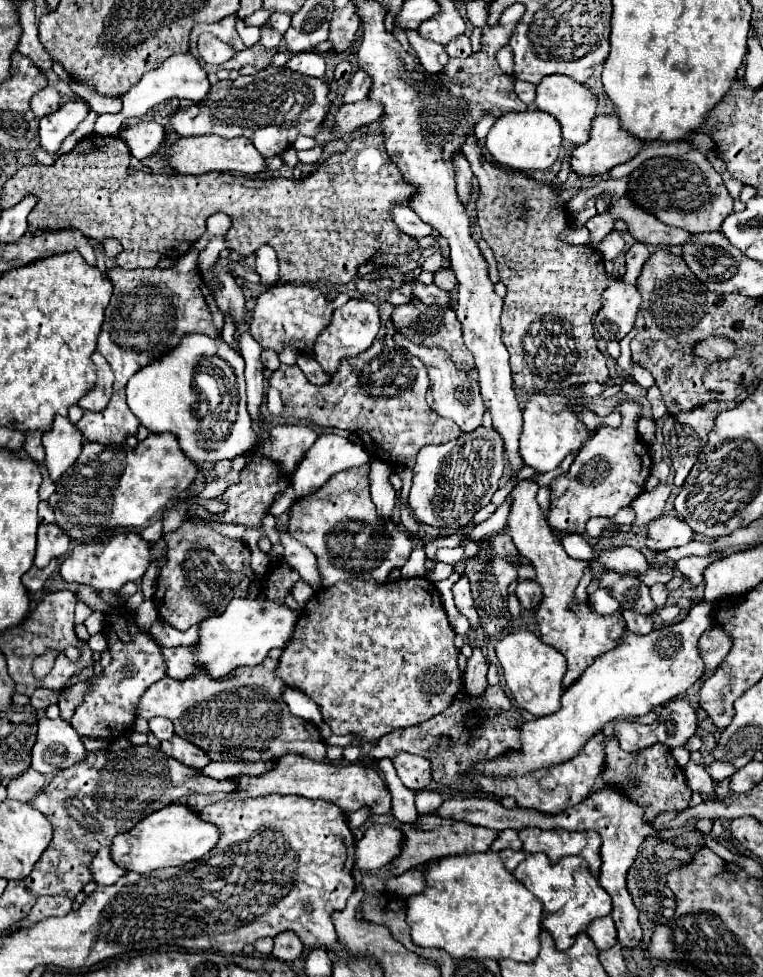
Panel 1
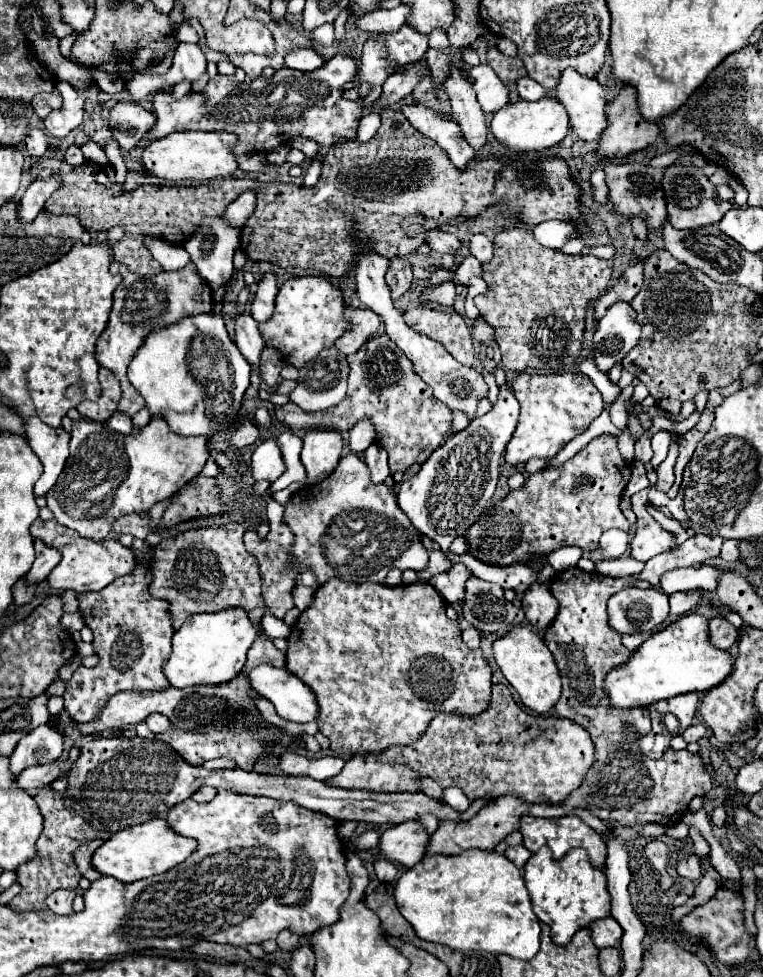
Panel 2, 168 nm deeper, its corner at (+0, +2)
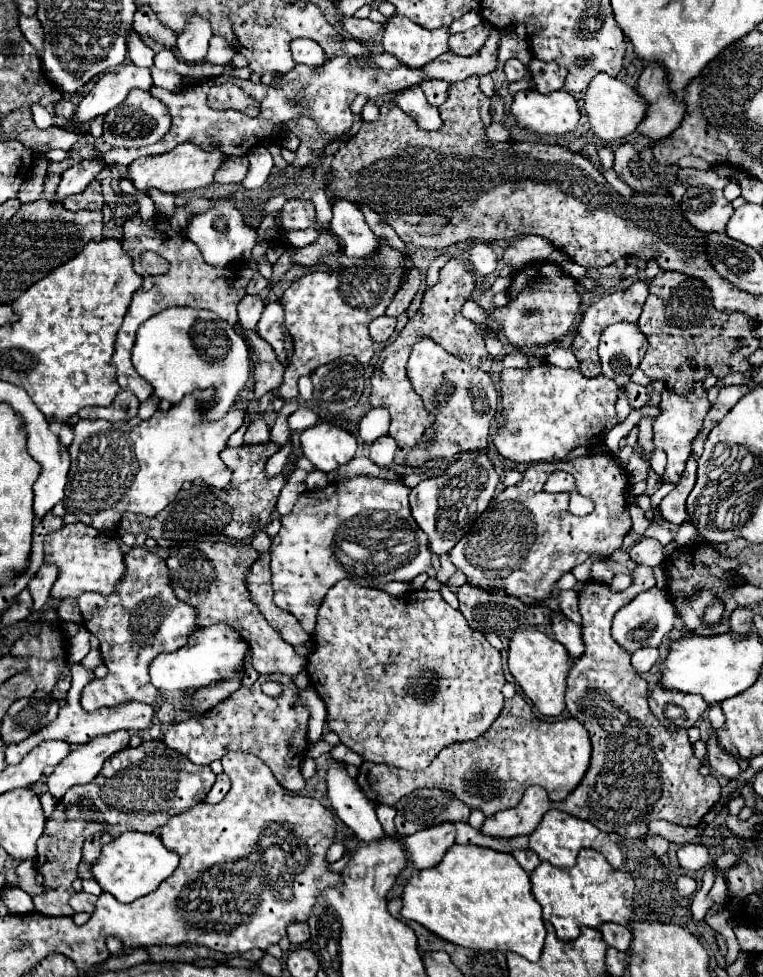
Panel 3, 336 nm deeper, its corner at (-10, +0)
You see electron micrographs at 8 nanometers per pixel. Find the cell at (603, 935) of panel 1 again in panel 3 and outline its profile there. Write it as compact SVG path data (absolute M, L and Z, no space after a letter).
M605 923L599 927L605 943L609 947L615 947L619 951L627 951L629 943L631 943L631 931L627 925L617 925L617 923Z

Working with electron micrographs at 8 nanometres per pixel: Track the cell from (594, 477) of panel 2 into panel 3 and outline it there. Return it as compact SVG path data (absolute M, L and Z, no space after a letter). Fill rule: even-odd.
M587 455L587 457L575 457L571 461L555 461L555 463L535 463L529 465L523 473L523 479L513 485L503 489L493 503L481 513L477 523L471 527L469 535L449 551L451 563L465 573L467 583L485 591L505 591L511 597L521 599L525 605L533 607L537 603L543 603L545 599L551 597L551 587L555 581L559 581L561 575L573 571L579 563L587 561L591 553L603 553L609 557L613 551L621 549L623 537L631 529L631 517L627 509L627 499L625 491L629 487L627 475L617 467L611 455ZM553 471L567 471L575 477L575 487L579 495L585 495L593 499L595 511L585 517L577 517L569 513L569 493L547 493L543 489L547 477Z

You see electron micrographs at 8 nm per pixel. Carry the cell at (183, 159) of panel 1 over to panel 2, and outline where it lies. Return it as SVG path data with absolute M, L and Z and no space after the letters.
M185 131L185 133L171 133L159 141L153 141L143 151L143 169L151 175L169 179L169 181L205 181L205 179L217 179L217 177L229 177L239 169L237 155L233 153L233 147L239 143L239 137L235 133L227 131L215 131L215 133L201 133L201 131Z

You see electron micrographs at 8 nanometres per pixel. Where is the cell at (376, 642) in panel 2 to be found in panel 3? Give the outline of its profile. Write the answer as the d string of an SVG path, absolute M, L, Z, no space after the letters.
M339 581L333 589L329 589L329 593L325 595L325 599L321 603L313 643L315 643L315 647L313 647L313 653L307 657L305 669L311 677L313 689L319 693L319 697L323 699L325 707L327 707L327 725L333 733L337 733L337 737L341 739L341 743L345 747L349 747L351 751L361 755L365 761L385 763L385 765L401 767L407 771L421 771L437 757L437 753L443 747L457 743L457 741L473 741L479 735L483 735L503 709L501 689L505 685L505 677L503 677L503 667L501 667L501 653L489 645L485 635L471 631L465 617L461 615L461 611L453 609L441 597L439 591L415 591L415 593L407 593L405 597L391 597L389 593L379 591L379 589L361 587L351 581Z

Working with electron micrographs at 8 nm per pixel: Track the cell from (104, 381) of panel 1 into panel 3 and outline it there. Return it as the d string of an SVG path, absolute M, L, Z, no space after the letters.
M121 391L109 407L103 409L81 409L77 415L81 419L105 419L105 421L127 421L137 415L139 401L131 391Z

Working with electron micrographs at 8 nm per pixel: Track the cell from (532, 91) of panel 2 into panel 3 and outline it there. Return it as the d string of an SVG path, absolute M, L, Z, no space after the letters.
M509 59L505 63L505 69L503 71L507 75L507 81L519 81L519 79L523 79L527 75L525 65L521 61L517 61L517 59Z

